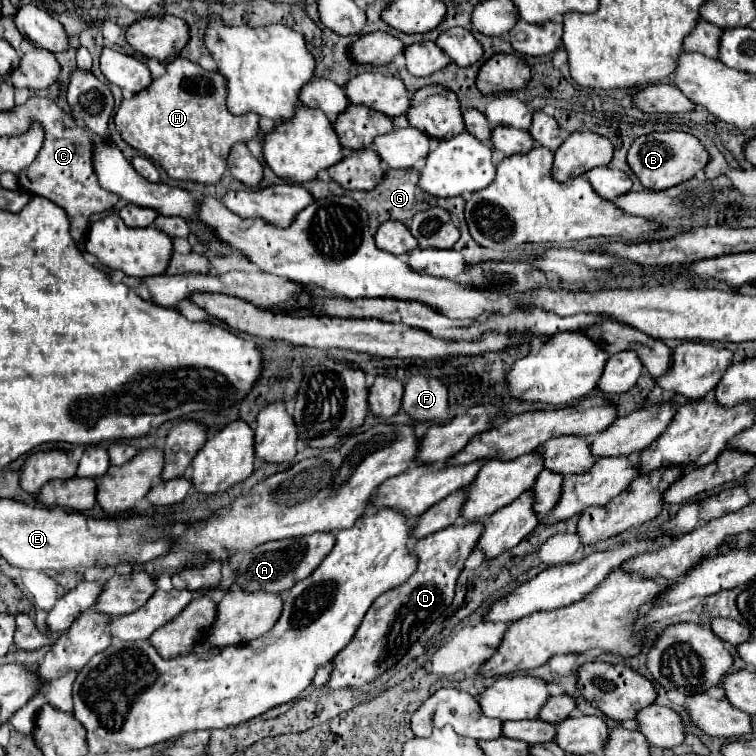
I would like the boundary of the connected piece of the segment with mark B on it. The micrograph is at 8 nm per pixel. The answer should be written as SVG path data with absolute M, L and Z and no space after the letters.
M653 132L647 136L639 136L627 156L627 162L633 174L641 180L641 184L649 190L667 190L681 182L691 180L699 170L703 170L709 162L709 152L705 146L687 132Z

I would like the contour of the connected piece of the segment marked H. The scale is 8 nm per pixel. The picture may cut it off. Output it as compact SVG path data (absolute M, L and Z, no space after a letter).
M175 58L167 64L167 72L157 78L147 90L135 94L131 100L123 100L115 112L115 126L121 138L135 150L147 154L149 160L157 162L169 178L191 180L201 184L217 184L227 170L227 156L235 142L249 142L259 134L259 116L245 114L235 116L225 106L227 100L227 80L219 72L203 70L199 64Z

